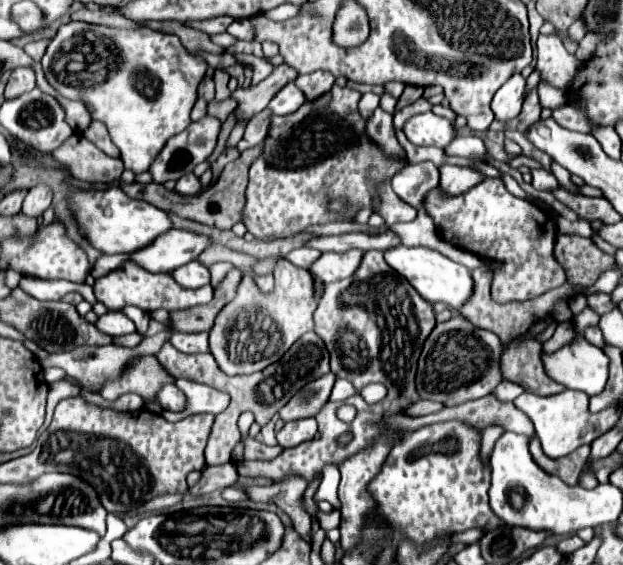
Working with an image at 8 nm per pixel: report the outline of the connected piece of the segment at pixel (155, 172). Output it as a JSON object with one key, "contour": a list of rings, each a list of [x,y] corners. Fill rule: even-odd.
{"contour":[[[208,115],[208,117],[204,117],[204,119],[196,121],[196,123],[190,123],[190,127],[186,127],[186,131],[174,135],[174,137],[166,143],[166,147],[160,151],[158,159],[154,159],[154,163],[150,165],[152,181],[154,181],[154,183],[166,183],[166,181],[170,181],[170,179],[176,181],[176,179],[180,179],[182,175],[190,173],[198,163],[206,161],[206,159],[212,155],[212,151],[214,151],[214,147],[217,145],[221,128],[222,123],[220,120]]]}

